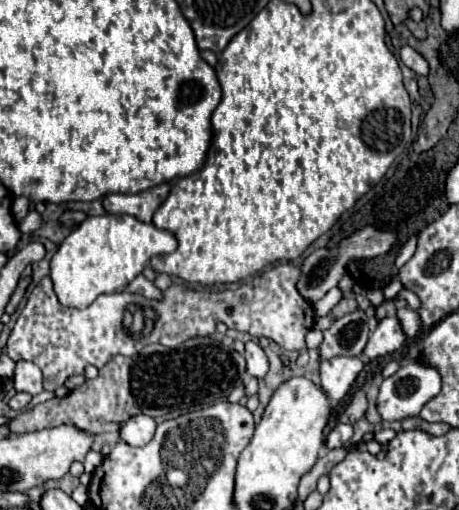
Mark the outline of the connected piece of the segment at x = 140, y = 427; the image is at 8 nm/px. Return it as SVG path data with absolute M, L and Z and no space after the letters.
M135 415L121 427L121 439L133 447L147 445L155 435L155 421L147 415Z

